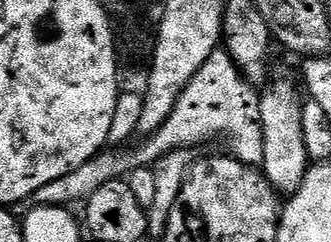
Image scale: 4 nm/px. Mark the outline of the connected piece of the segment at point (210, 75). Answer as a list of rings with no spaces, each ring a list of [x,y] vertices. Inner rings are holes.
[[[217,50],[212,57],[194,74],[194,78],[185,86],[178,98],[170,118],[153,136],[143,141],[141,148],[128,152],[125,156],[104,156],[97,154],[82,162],[70,174],[46,182],[42,190],[30,197],[31,203],[38,208],[63,208],[72,206],[75,200],[87,202],[98,190],[109,187],[119,178],[127,177],[136,168],[155,165],[170,152],[196,150],[199,144],[208,144],[211,140],[221,140],[233,160],[249,166],[263,165],[262,130],[260,129],[260,101],[253,85],[244,79],[236,63],[229,58],[227,51]]]

